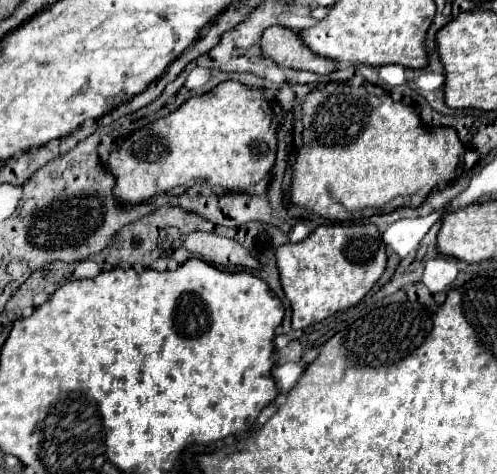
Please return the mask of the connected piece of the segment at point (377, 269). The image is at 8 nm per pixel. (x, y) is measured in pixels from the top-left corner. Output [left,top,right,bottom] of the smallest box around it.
[277,223,385,329]

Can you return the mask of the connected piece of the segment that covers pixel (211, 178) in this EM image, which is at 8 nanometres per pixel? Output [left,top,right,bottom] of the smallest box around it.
[107,81,277,203]

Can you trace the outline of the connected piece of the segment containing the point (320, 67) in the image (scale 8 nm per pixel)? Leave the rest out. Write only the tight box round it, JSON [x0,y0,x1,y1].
[261,27,337,75]

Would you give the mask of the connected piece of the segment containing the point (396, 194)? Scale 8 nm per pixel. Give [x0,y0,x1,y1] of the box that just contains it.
[291,83,465,221]

